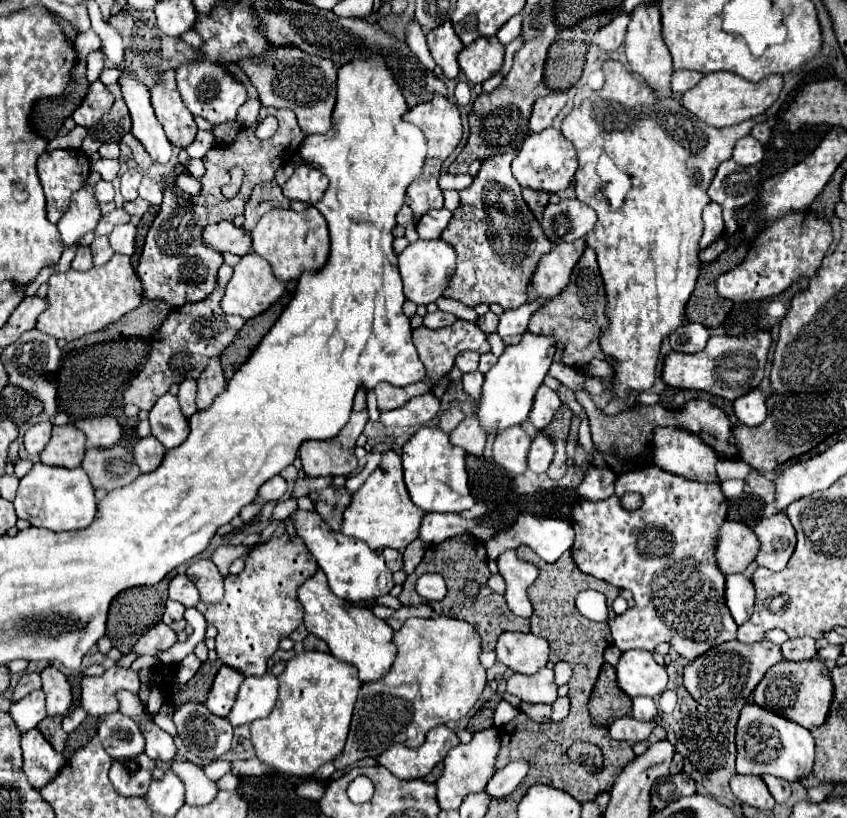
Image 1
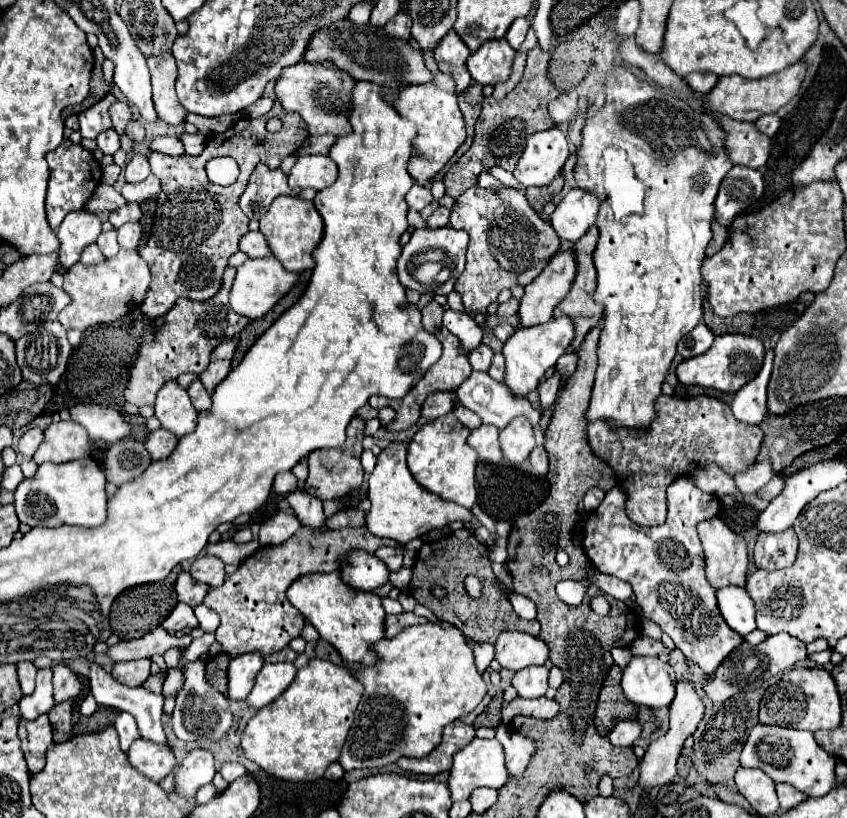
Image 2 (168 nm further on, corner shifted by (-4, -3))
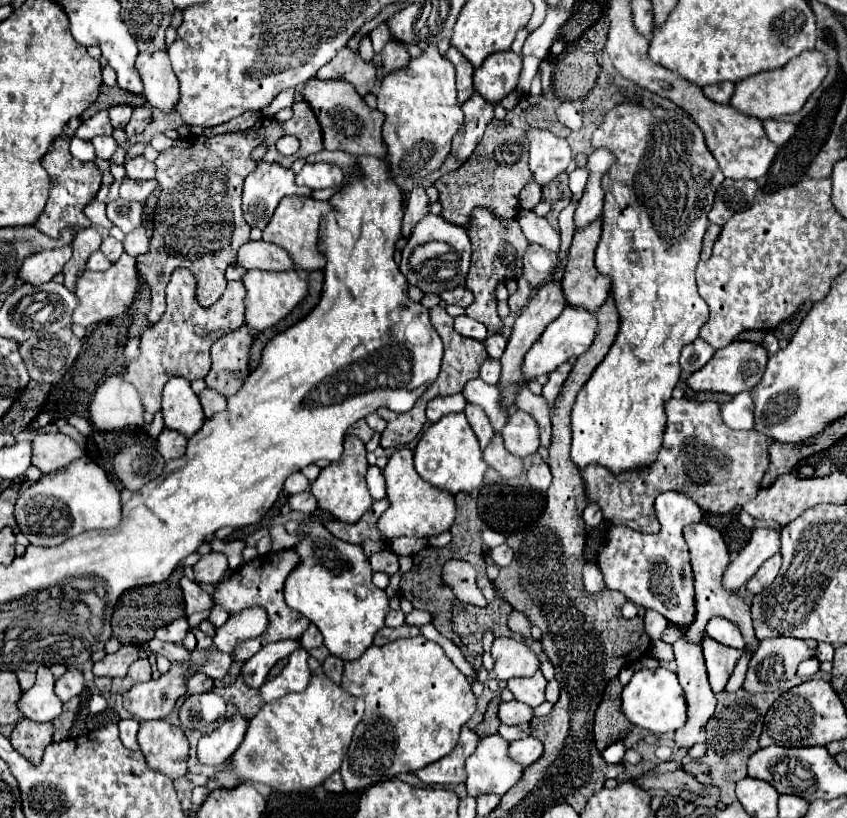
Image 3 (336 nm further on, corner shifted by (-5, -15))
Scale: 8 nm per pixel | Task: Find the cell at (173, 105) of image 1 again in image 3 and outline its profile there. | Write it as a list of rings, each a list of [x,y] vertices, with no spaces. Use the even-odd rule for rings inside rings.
[[[164,49],[154,53],[140,51],[136,57],[136,69],[144,83],[144,97],[148,103],[170,113],[178,101],[178,79],[170,67],[168,53]]]

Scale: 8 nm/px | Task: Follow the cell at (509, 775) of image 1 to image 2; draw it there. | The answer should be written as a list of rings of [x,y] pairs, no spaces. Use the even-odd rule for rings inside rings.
[[[505,725],[497,727],[497,739],[501,741],[501,745],[505,749],[505,765],[507,765],[509,777],[515,777],[515,779],[523,777],[525,767],[535,751],[533,741],[519,733],[513,733]]]

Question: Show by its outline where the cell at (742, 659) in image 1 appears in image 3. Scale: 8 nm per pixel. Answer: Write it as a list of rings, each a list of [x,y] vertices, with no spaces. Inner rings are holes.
[[[776,637],[776,639],[762,639],[758,651],[750,659],[750,669],[744,681],[744,689],[750,693],[762,693],[762,691],[774,691],[778,689],[784,681],[792,679],[796,675],[798,665],[804,659],[810,659],[816,655],[818,641],[802,641],[794,637]]]

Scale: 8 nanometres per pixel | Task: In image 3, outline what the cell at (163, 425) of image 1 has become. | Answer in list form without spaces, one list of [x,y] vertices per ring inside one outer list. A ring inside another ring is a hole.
[[[172,377],[164,387],[162,397],[164,423],[170,429],[192,437],[204,425],[204,411],[198,395],[192,391],[190,381],[184,377]]]

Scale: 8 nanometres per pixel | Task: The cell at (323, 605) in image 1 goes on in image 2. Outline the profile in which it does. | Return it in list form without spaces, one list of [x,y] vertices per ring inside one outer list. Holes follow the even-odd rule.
[[[313,573],[297,579],[287,589],[287,599],[293,607],[301,609],[305,619],[317,629],[321,639],[329,641],[345,663],[375,665],[379,655],[373,651],[373,643],[385,637],[385,611],[381,599],[375,593],[359,593],[345,587],[339,573]]]

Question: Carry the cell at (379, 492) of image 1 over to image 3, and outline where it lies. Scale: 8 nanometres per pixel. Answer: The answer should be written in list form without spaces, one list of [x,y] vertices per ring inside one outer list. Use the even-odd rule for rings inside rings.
[[[408,447],[398,449],[390,459],[388,465],[384,467],[384,477],[388,485],[388,501],[390,507],[382,513],[378,521],[378,531],[386,541],[394,537],[432,537],[442,531],[448,531],[450,525],[454,523],[456,515],[456,501],[454,495],[448,491],[442,491],[430,483],[426,483],[414,469],[412,463],[412,451]]]

